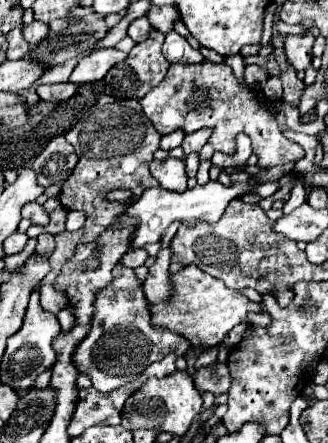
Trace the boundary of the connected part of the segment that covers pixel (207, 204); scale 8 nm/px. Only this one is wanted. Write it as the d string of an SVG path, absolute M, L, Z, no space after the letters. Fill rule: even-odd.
M245 172L231 174L231 182L233 182L231 186L223 186L221 182L207 182L203 186L197 184L195 188L189 188L183 194L175 194L175 192L163 190L163 188L145 190L143 196L125 210L125 216L139 218L139 224L133 230L129 248L135 250L135 248L143 248L145 244L159 242L163 238L163 232L173 222L181 222L185 226L195 226L195 224L201 224L201 222L217 222L221 218L221 214L223 214L223 208L227 208L227 202L251 192L251 186L247 184L249 174L245 174Z

